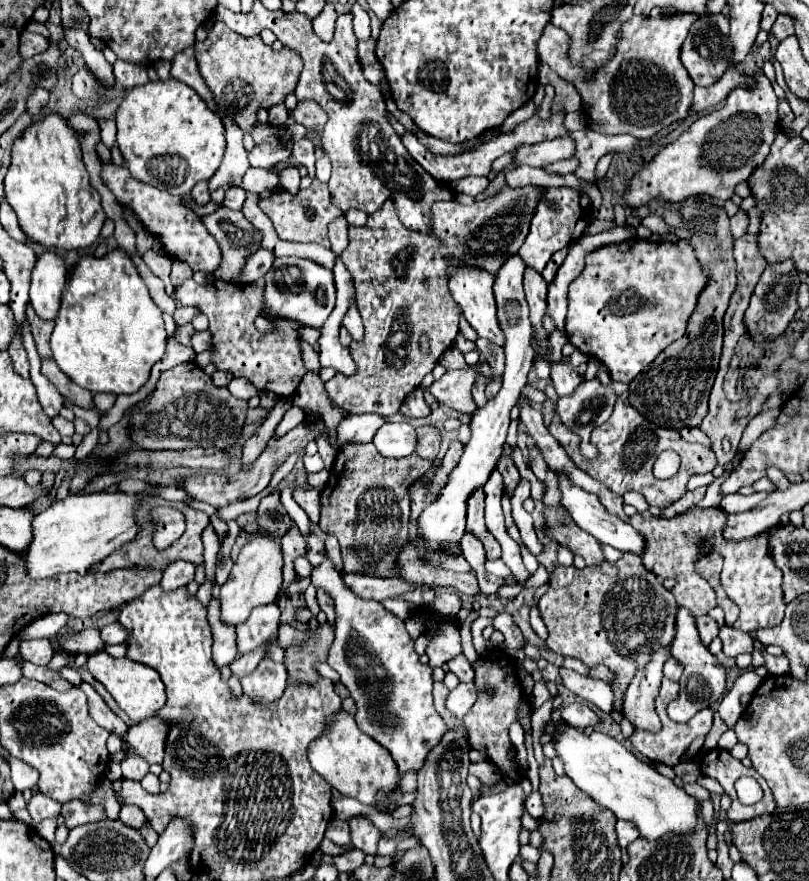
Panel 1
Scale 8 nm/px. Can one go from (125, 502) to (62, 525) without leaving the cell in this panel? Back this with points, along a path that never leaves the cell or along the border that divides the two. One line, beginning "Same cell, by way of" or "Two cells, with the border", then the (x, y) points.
Same cell, by way of (93, 510)

